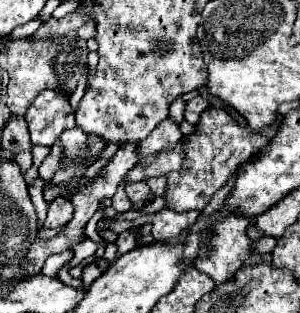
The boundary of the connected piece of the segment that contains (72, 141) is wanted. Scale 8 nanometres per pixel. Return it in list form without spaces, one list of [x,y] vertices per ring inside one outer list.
[[[76,126],[72,130],[62,132],[60,144],[64,148],[60,168],[56,170],[54,178],[48,184],[56,188],[64,186],[64,192],[60,196],[70,200],[74,194],[84,192],[86,184],[90,184],[90,180],[82,182],[82,178],[86,176],[86,166],[94,164],[100,158],[108,142],[102,140],[100,136],[84,134],[82,128]]]

